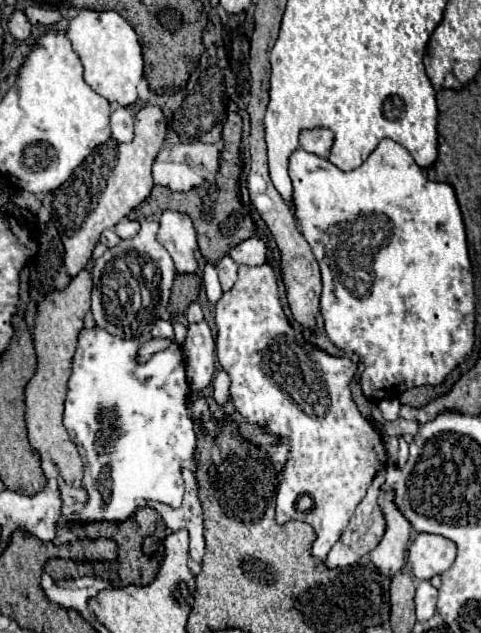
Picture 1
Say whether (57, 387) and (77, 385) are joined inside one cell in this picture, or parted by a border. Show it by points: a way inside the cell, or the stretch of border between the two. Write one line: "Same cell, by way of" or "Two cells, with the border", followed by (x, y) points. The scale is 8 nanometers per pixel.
Two cells, with the border (73, 441), (71, 441), (67, 428), (63, 425), (63, 409), (67, 396), (67, 381), (71, 374), (71, 363), (75, 356), (79, 331), (82, 331)

